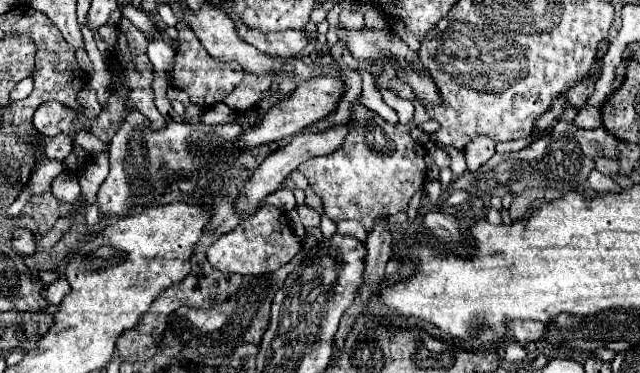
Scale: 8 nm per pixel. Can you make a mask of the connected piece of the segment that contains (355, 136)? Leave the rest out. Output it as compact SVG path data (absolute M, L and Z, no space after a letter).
M402 77L390 80L389 85L398 96L410 100L415 106L414 117L410 122L393 125L361 103L353 103L351 119L347 123L349 131L343 145L333 153L311 158L299 167L313 191L323 199L325 215L335 223L343 219L355 219L369 231L377 217L407 211L411 197L425 185L425 149L411 139L409 129L431 118Z

